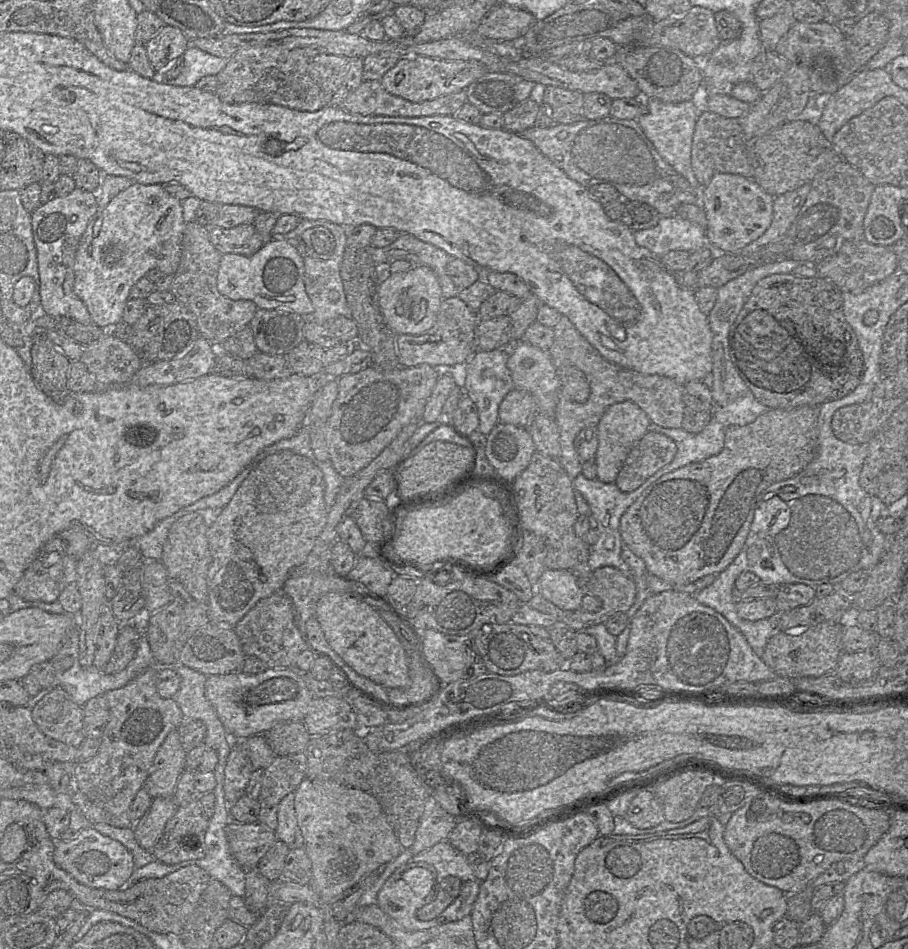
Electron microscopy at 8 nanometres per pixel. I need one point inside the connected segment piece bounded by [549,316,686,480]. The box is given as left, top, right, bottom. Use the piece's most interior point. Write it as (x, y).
(661, 398)

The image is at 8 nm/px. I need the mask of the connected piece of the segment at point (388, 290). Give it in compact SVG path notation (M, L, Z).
M414 266L407 272L391 274L378 286L378 302L387 326L396 334L419 336L430 330L443 301L436 274L427 266Z

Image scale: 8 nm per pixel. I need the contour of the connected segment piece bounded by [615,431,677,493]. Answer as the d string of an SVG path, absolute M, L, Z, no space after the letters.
M648 431L629 453L615 484L622 492L635 491L649 477L668 465L676 453L677 446L671 438Z

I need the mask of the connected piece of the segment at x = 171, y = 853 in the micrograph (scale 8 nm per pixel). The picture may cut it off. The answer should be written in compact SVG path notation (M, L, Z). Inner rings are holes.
M195 795L187 804L177 807L151 851L153 857L167 865L204 858L208 823L199 796Z

